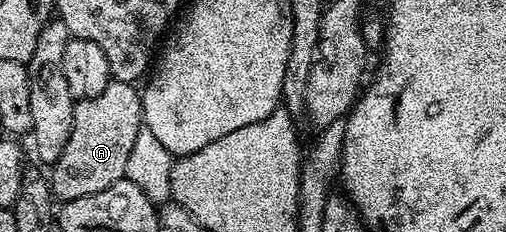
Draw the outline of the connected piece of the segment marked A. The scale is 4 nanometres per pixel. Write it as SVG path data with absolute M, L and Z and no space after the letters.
M113 80L103 94L74 103L71 138L67 138L63 154L51 165L53 195L58 201L87 198L87 194L99 194L116 180L126 179L127 158L143 127L141 92L135 89L133 84Z

